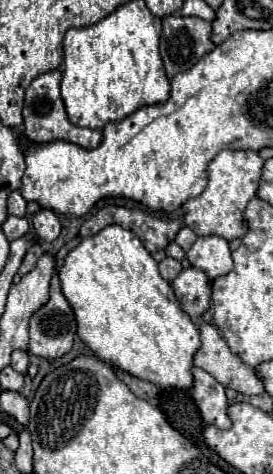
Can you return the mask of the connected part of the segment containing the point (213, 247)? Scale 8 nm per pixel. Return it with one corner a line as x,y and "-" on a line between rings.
199,237
187,251
187,259
195,269
201,269
209,279
227,275
233,269
229,243
223,237

